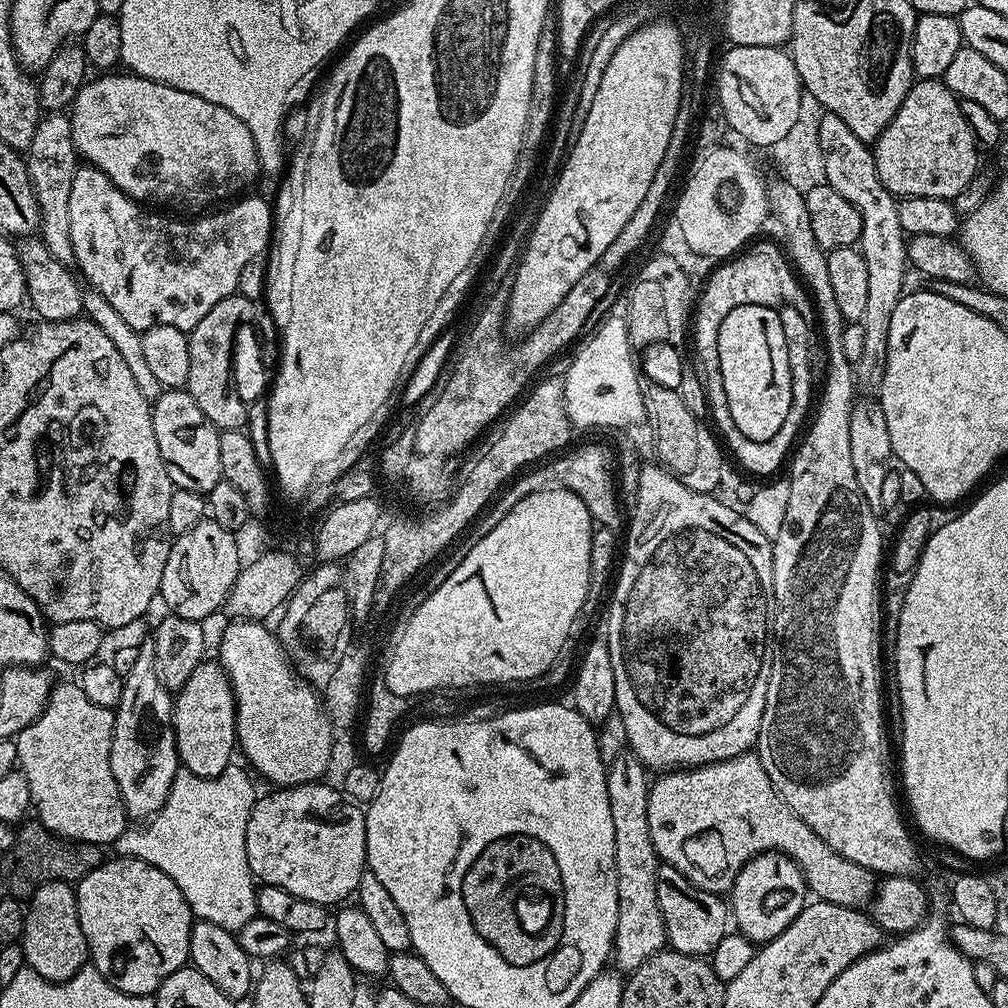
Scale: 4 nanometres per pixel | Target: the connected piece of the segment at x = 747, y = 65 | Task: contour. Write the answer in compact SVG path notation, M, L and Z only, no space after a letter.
M731 45L729 49L720 62L719 70L718 67L716 70L716 76L718 72L716 98L725 112L727 127L750 144L771 148L788 134L798 119L802 85L797 68L793 64L791 55L781 47Z

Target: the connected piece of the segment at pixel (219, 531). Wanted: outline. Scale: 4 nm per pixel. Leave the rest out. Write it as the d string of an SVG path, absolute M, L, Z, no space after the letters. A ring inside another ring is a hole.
M205 518L190 530L179 533L172 541L170 558L166 558L166 570L162 570L159 599L164 600L167 611L174 616L190 618L191 620L207 621L207 616L212 616L216 611L223 609L228 603L228 595L238 578L242 567L240 548L236 545L237 537L228 532L218 522Z

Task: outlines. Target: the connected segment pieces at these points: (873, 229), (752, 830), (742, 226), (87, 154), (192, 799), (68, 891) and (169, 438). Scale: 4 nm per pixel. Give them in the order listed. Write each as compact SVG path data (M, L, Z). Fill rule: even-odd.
M824 112L818 128L818 140L821 154L825 159L825 172L828 185L846 202L850 202L862 214L862 234L858 247L866 262L868 275L868 297L866 314L862 321L866 334L862 337L862 358L854 365L855 383L862 389L879 390L882 378L886 374L888 357L888 335L890 334L890 317L894 315L894 306L898 306L900 297L905 295L904 275L910 271L908 263L908 240L898 222L898 200L882 186L876 169L873 149L838 114Z
M741 752L729 760L689 767L687 770L668 770L651 781L648 790L646 822L650 822L650 842L654 842L657 857L674 866L694 886L717 894L731 893L742 866L761 852L782 852L800 868L809 893L816 900L825 900L847 908L867 909L878 891L877 873L866 870L850 858L842 858L798 814L794 814L770 782L760 757L752 752Z
M721 146L695 162L696 169L676 204L674 224L686 234L686 242L690 242L698 254L720 262L735 257L745 245L759 237L756 235L760 227L770 220L769 189L764 186L755 162L736 148Z
M116 74L97 75L100 76L97 80L89 79L76 93L76 99L70 105L72 137L77 157L102 170L102 174L106 174L110 182L129 198L148 206L169 204L180 214L196 214L216 206L211 204L219 200L231 201L239 197L248 190L243 188L250 187L252 179L261 175L254 134L246 130L246 122L242 122L238 114L230 114L230 110L214 106L214 102L206 102L206 98L198 98L198 94L183 92L135 74L112 75Z
M238 764L228 765L218 777L194 775L182 766L175 774L162 810L156 812L145 826L127 827L112 845L113 853L117 857L135 857L162 870L182 890L197 919L214 922L227 932L238 934L258 914L256 882L246 858L245 840L246 825L258 799L251 779L249 771Z
M69 881L46 882L32 893L26 904L26 926L22 947L25 965L42 974L42 978L53 980L55 984L74 978L74 974L78 974L78 970L89 963L86 934L82 934L82 922L78 922L76 889Z
M164 390L151 405L154 438L158 442L158 450L162 462L166 466L166 474L170 474L176 488L185 488L191 492L207 494L218 486L222 479L218 462L218 438L221 429L216 428L198 410L198 402L186 390Z

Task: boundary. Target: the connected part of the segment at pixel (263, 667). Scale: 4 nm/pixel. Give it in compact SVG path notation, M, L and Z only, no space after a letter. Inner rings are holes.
M233 619L220 636L218 663L228 674L236 699L236 742L239 751L252 763L251 771L257 777L269 780L272 786L290 788L294 784L319 781L328 771L332 753L332 722L325 705L316 697L317 689L309 684L295 668L289 653L277 633L258 620Z

